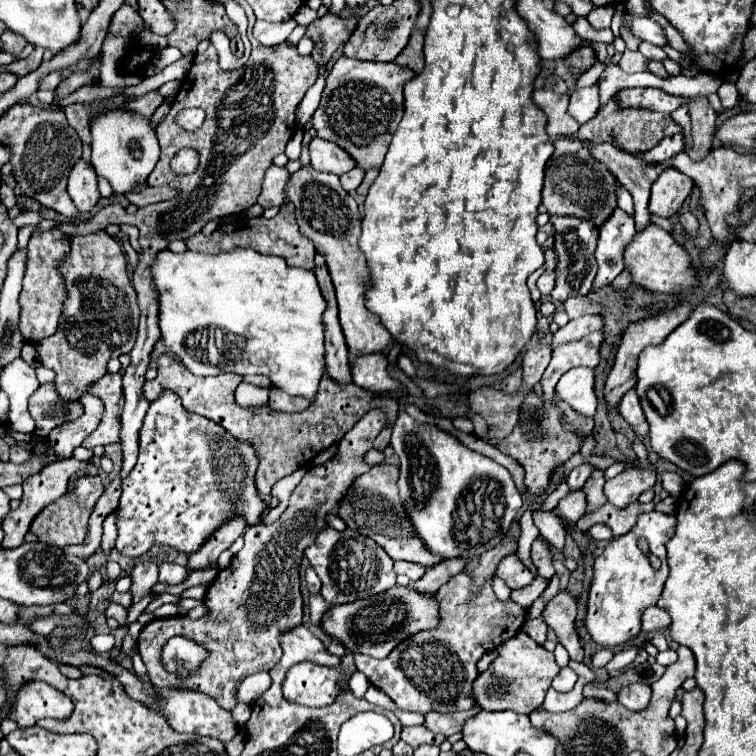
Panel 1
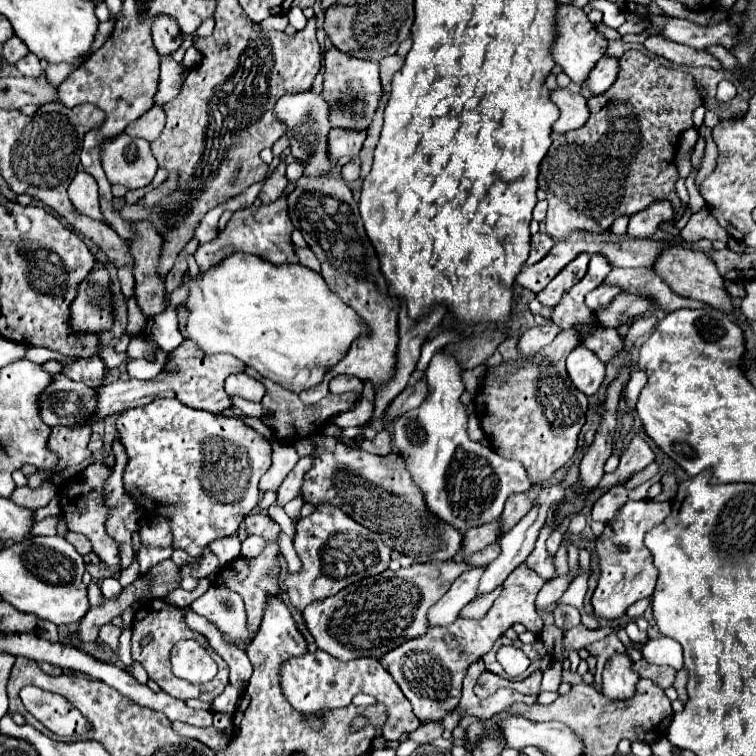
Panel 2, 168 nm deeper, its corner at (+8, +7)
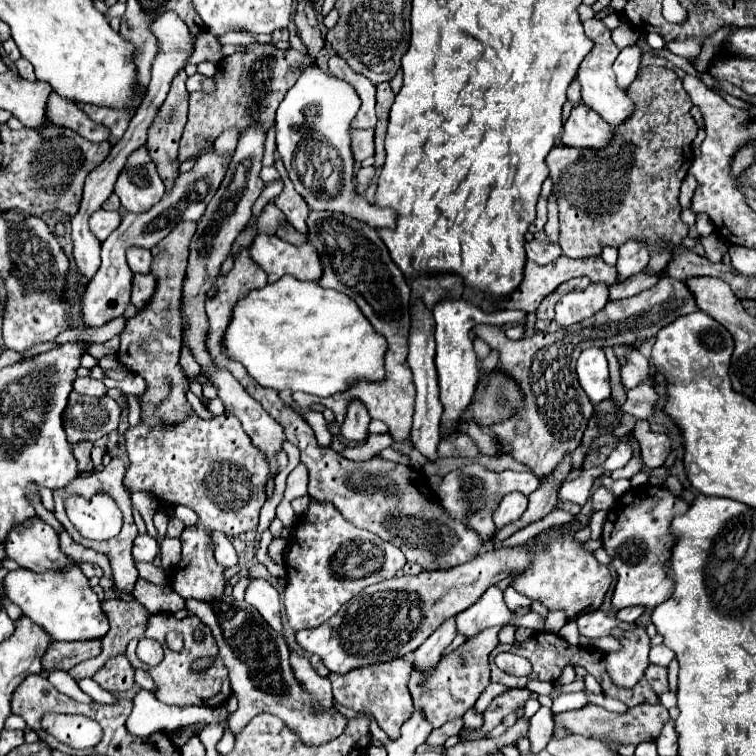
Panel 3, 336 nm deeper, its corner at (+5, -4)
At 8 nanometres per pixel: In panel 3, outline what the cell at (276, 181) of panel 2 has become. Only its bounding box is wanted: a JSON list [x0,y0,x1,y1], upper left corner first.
[275,157,309,233]

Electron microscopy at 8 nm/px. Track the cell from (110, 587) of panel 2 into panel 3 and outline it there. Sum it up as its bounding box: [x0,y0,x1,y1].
[127,689,229,737]

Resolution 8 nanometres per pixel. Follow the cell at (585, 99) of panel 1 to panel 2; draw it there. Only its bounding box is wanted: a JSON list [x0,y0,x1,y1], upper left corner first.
[588,54,620,94]

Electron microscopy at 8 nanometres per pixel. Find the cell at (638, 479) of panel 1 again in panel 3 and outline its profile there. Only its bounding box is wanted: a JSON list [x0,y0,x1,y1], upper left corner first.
[635,421,671,469]

